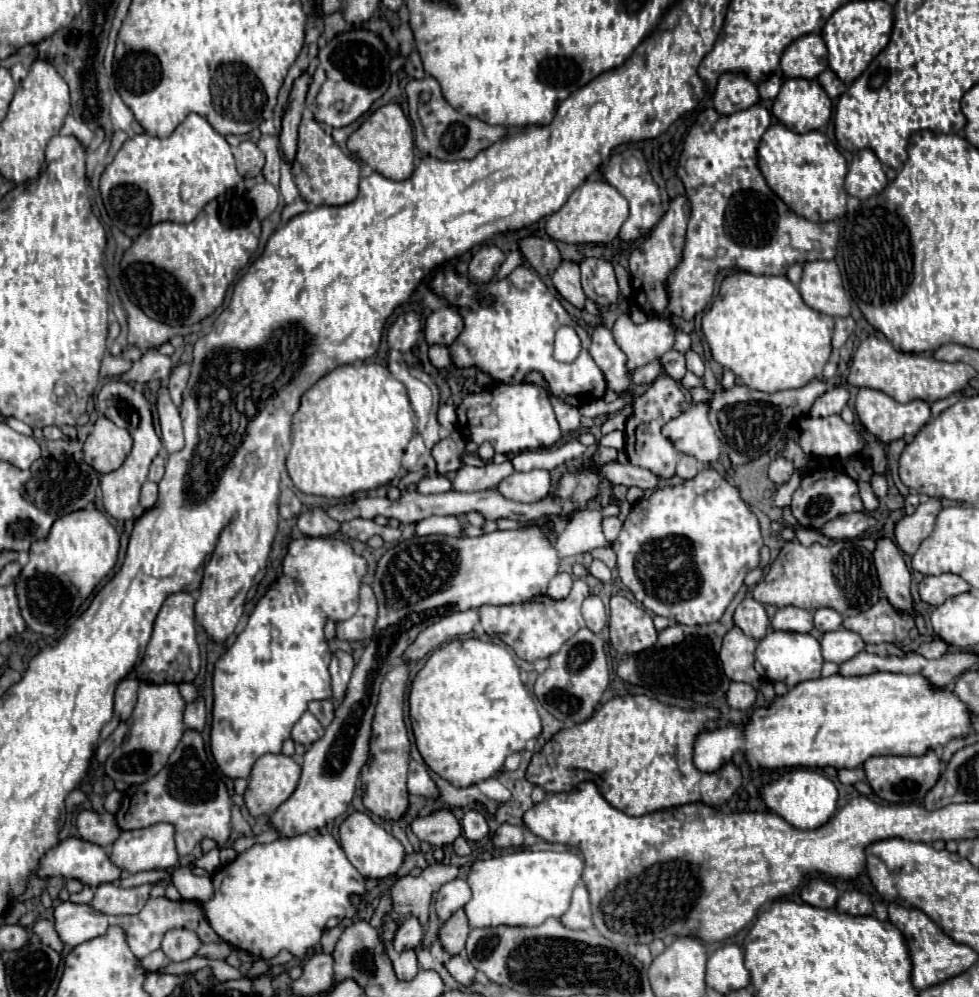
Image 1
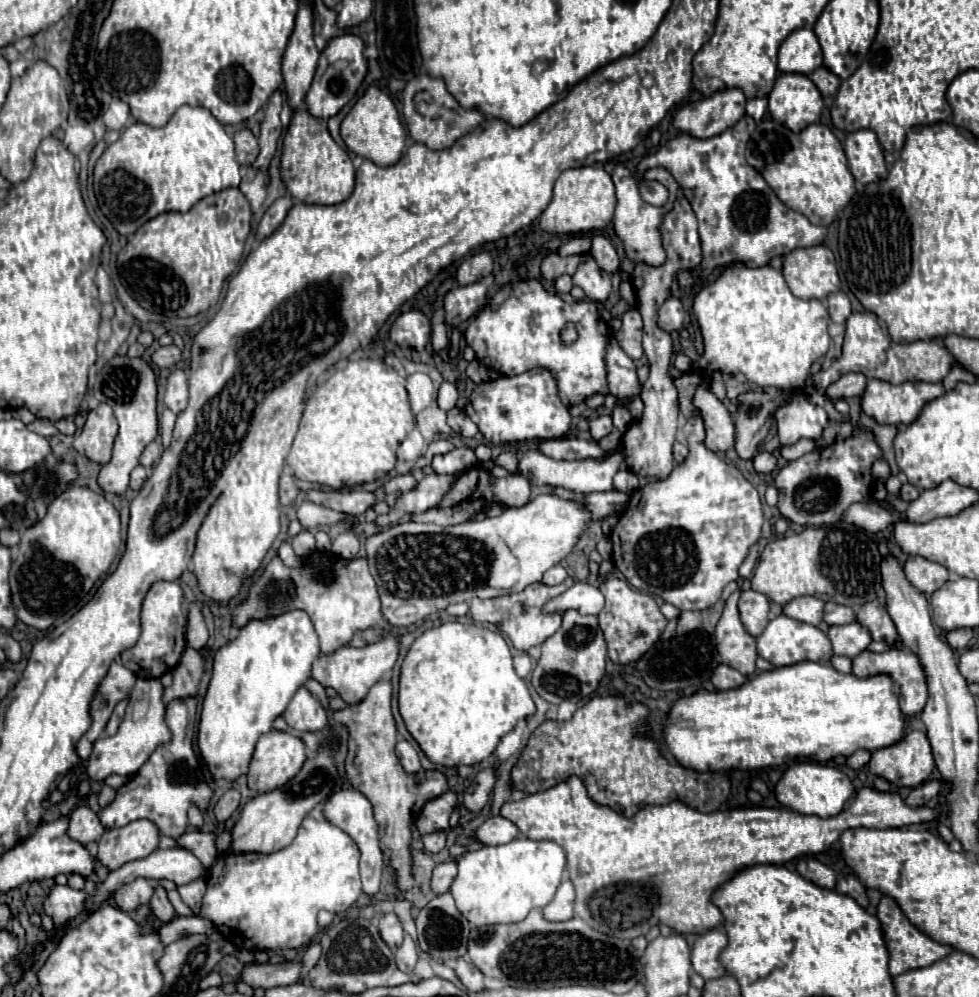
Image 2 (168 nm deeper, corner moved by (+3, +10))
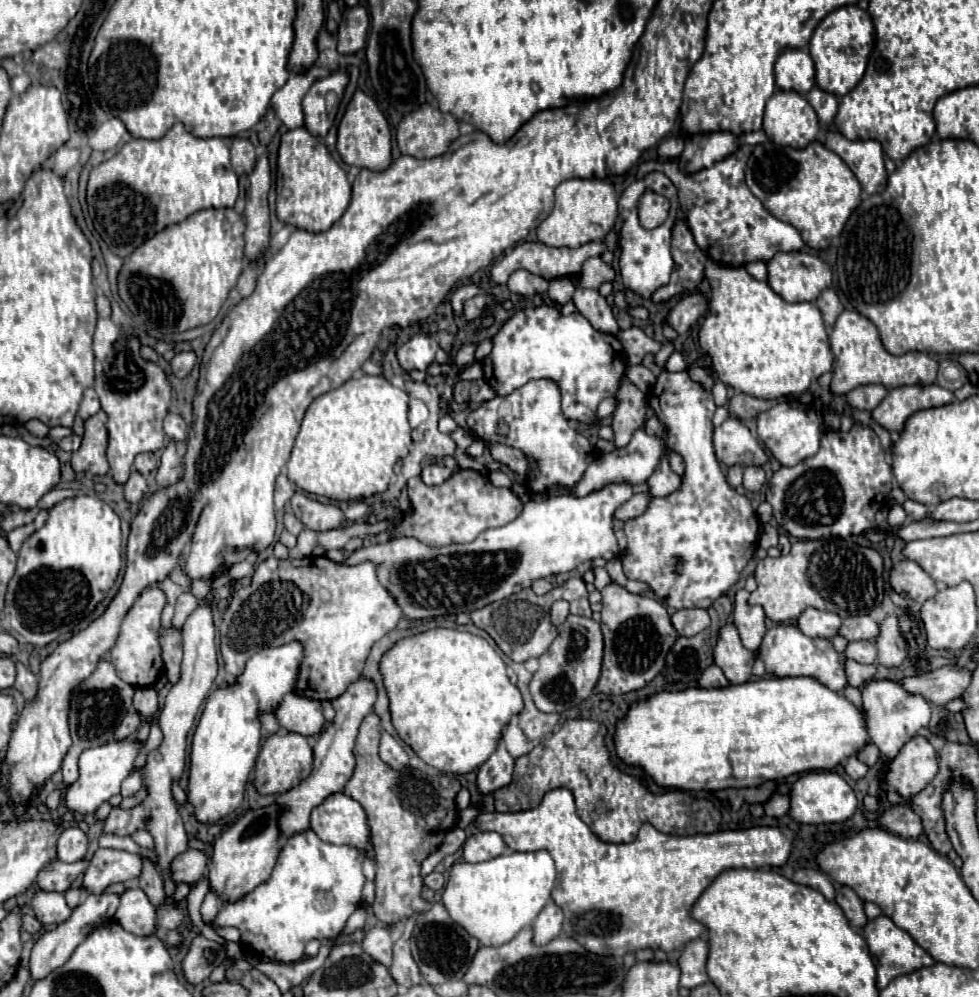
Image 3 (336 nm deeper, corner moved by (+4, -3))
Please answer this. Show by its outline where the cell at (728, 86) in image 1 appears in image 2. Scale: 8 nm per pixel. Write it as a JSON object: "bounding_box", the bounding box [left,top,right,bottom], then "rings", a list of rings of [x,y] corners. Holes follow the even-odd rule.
{"bounding_box":[674,89,746,137],"rings":[[[724,89],[708,99],[688,103],[674,115],[674,127],[694,137],[714,137],[734,125],[746,107],[746,97],[740,89]]]}

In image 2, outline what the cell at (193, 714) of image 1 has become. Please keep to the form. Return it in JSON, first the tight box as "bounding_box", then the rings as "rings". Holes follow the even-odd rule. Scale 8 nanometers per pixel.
{"bounding_box":[162,647,204,703],"rings":[[[186,647],[178,665],[172,669],[174,681],[170,687],[164,687],[162,701],[170,703],[172,699],[178,699],[178,697],[196,695],[202,671],[204,671],[204,659],[200,657],[200,653],[196,649]]]}

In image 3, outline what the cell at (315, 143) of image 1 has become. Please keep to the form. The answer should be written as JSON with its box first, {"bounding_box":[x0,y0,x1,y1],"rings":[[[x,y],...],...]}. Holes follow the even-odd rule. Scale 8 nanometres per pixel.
{"bounding_box":[277,128,351,232],"rings":[[[307,128],[287,130],[281,136],[277,160],[277,218],[309,232],[329,230],[347,210],[351,184],[345,170],[333,160],[327,146],[313,138]]]}

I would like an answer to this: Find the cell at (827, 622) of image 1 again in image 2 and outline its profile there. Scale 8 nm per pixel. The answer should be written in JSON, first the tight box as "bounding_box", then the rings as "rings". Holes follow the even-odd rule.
{"bounding_box":[824,601,856,625],"rings":[[[830,601],[826,603],[826,609],[824,609],[824,621],[828,625],[846,625],[846,623],[856,621],[856,611],[852,607]]]}

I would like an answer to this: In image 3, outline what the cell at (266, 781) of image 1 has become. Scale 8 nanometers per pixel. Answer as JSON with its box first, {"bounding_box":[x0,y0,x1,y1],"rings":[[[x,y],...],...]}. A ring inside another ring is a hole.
{"bounding_box":[255,732,313,796],"rings":[[[277,732],[273,736],[269,736],[265,740],[265,744],[261,746],[261,752],[257,756],[257,764],[255,764],[255,788],[259,794],[267,796],[281,796],[285,792],[289,792],[291,788],[295,788],[303,778],[309,776],[309,770],[313,766],[313,752],[307,744],[307,738],[295,732]]]}

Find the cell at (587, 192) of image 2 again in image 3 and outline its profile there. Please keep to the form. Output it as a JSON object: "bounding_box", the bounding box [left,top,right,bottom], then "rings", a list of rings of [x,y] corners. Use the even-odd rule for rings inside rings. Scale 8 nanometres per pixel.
{"bounding_box":[537,178,617,248],"rings":[[[571,178],[555,188],[555,208],[537,228],[539,242],[547,246],[577,248],[593,240],[603,240],[617,220],[617,192],[605,180]]]}

